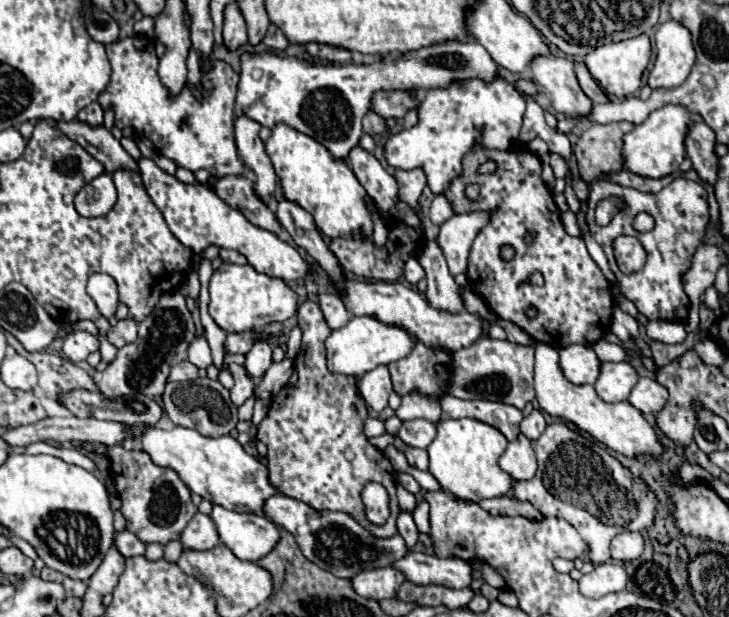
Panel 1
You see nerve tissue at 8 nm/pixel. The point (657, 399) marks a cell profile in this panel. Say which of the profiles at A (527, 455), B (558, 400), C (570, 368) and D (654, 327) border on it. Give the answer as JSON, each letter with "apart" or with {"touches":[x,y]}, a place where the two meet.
{"A":"apart","B":{"touches":[635,407]},"C":"apart","D":"apart"}

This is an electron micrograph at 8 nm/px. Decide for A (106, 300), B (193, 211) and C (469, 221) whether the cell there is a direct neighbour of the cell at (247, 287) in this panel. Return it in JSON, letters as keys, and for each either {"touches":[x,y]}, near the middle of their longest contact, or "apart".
{"A":"apart","B":{"touches":[266,273]},"C":"apart"}

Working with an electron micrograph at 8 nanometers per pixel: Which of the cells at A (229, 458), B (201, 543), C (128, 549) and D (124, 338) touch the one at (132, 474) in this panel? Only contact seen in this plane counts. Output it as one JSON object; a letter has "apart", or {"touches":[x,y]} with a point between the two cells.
{"A":{"touches":[166,467]},"B":{"touches":[186,524]},"C":{"touches":[134,535]},"D":"apart"}

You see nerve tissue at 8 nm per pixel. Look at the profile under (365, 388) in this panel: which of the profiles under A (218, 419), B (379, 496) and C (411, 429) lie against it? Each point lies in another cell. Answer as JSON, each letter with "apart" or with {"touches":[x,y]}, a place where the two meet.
{"A":"apart","B":"apart","C":"apart"}

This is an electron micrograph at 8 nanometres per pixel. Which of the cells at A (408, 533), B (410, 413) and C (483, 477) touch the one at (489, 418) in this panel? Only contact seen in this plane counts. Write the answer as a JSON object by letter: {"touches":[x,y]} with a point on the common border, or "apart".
{"A":"apart","B":{"touches":[441,410]},"C":{"touches":[480,421]}}

